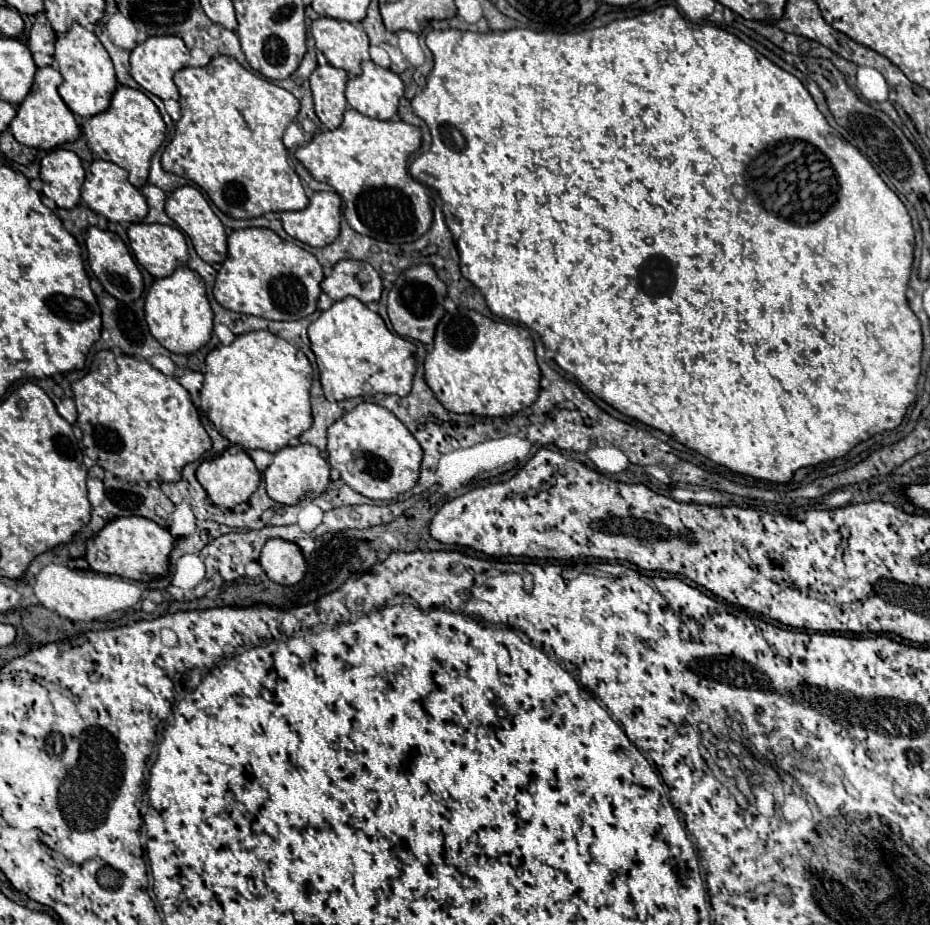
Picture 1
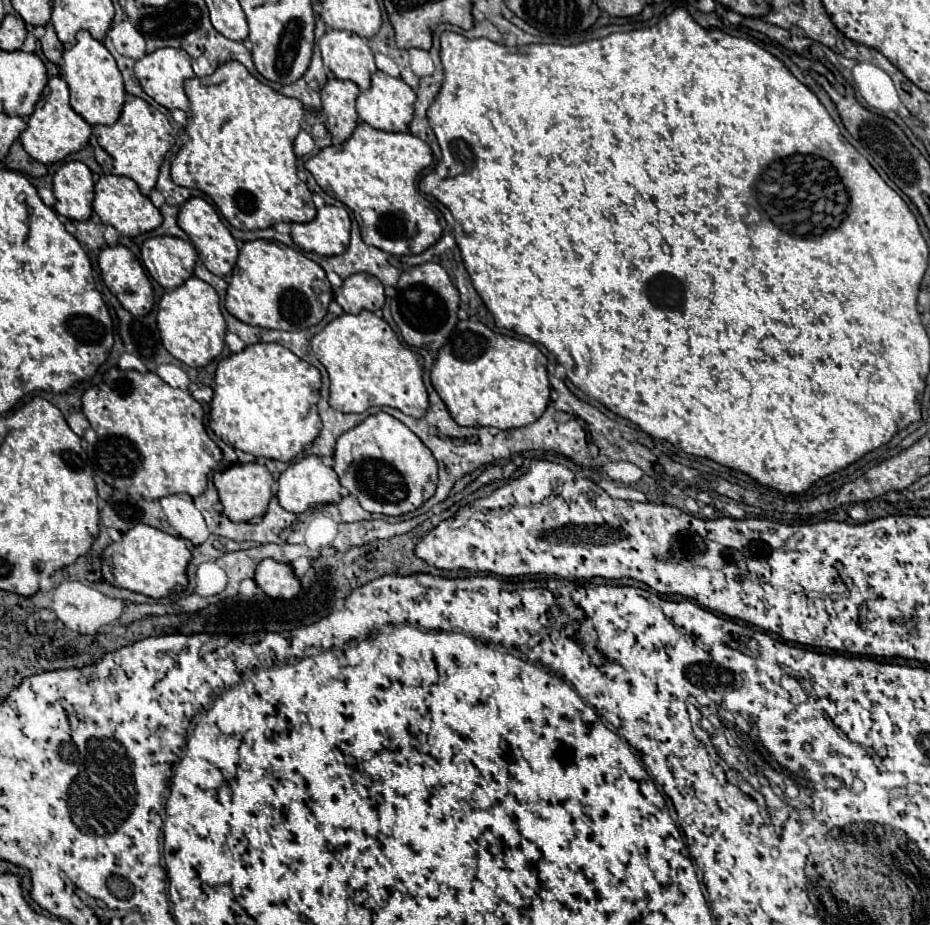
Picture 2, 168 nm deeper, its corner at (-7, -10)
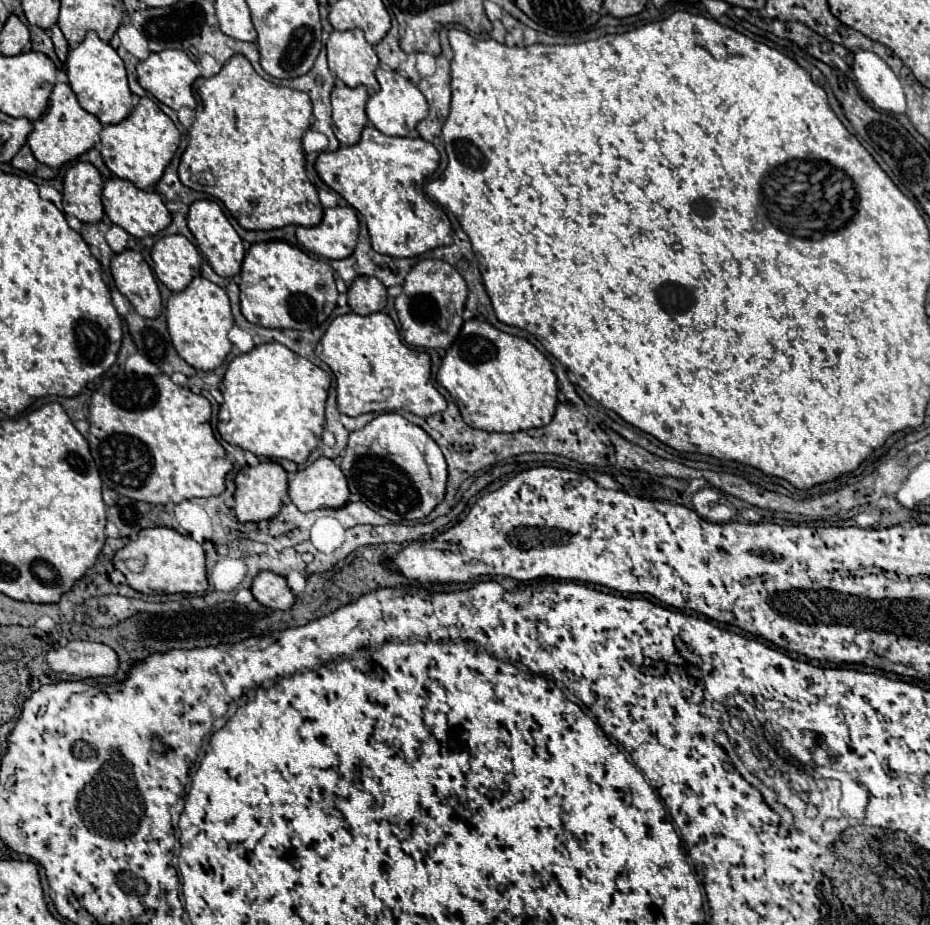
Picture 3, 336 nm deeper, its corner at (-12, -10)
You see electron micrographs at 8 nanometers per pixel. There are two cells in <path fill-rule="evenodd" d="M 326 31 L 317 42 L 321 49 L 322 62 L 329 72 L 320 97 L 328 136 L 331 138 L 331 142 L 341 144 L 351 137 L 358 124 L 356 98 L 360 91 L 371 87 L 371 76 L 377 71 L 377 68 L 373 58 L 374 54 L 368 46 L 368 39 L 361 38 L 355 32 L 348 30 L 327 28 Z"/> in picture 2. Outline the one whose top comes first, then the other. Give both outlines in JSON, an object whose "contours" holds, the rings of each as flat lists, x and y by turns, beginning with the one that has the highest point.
{"contours":[[[327,28,317,44,327,72,339,80,350,80,360,91,371,87,371,76,377,71,368,39,355,32]],[[333,73,328,74,320,97,326,119,324,125,331,142,341,144,351,137,359,121,356,111,359,93,357,84,350,80,339,80]]]}

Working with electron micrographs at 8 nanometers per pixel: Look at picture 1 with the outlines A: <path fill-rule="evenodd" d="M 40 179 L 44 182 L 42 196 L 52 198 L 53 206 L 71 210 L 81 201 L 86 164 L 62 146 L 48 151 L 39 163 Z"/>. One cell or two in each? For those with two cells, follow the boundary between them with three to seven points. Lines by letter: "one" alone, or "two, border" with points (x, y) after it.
A: one

